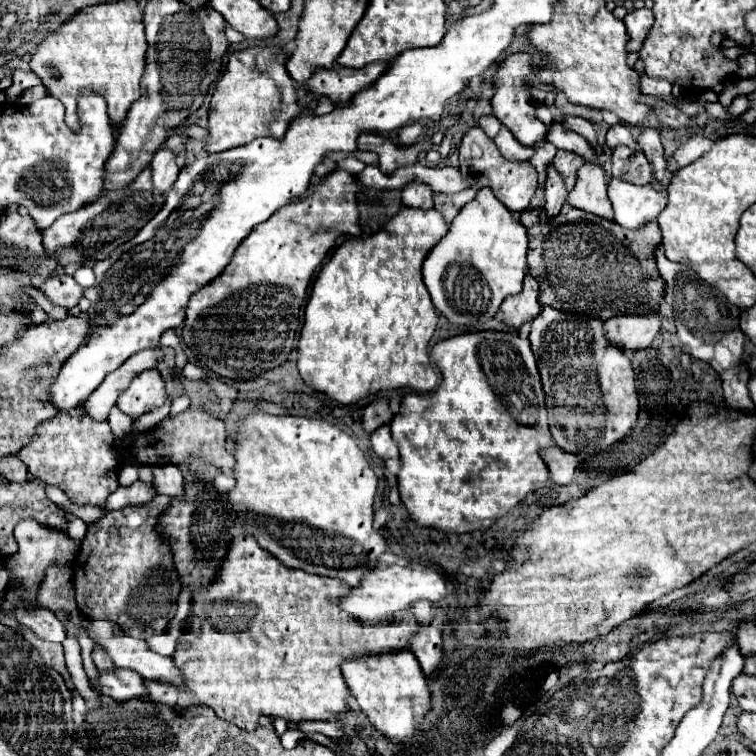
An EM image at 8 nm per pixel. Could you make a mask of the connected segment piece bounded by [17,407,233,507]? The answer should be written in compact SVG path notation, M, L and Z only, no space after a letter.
M77 407L69 413L59 411L53 419L45 421L45 425L39 425L37 437L33 437L33 441L21 449L17 457L27 465L35 479L63 489L73 503L105 507L109 493L113 493L119 485L117 473L127 459L133 459L137 465L179 465L203 457L207 463L229 471L233 467L233 457L223 447L225 439L227 433L221 419L213 419L201 409L187 409L165 419L161 427L119 441L113 437L107 421L89 421L89 417L81 417L81 407Z

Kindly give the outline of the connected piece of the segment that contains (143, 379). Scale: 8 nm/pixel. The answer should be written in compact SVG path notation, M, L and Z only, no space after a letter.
M157 369L141 371L133 377L129 387L119 395L117 407L131 415L131 419L139 419L141 415L161 407L165 403L165 383Z

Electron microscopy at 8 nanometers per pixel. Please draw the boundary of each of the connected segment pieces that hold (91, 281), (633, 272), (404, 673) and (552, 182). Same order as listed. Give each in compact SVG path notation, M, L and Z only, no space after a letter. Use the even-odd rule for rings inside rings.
M79 267L73 277L75 277L75 281L77 281L79 285L83 285L83 289L95 285L95 273L93 273L93 269L89 269L89 267Z
M567 207L557 217L543 217L541 209L525 209L519 213L519 221L525 225L529 235L527 263L529 271L533 271L533 277L539 281L539 301L543 305L597 319L659 309L659 303L663 301L663 281L659 279L657 265L653 261L653 249L661 243L657 221L633 231L623 229L623 249L587 247L587 231L589 241L593 237L595 243L595 225L599 225L601 231L601 219L585 219L577 227L577 223L567 223ZM583 231L585 235L581 235Z
M401 651L381 657L347 659L341 663L345 683L357 699L361 711L369 717L373 727L393 743L407 745L419 733L425 713L431 711L431 693L419 661L411 651Z
M549 165L545 179L545 211L547 215L557 215L567 199L567 187L559 175L559 171Z

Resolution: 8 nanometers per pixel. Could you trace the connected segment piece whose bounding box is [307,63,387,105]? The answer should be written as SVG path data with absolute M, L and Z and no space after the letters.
M387 63L381 65L367 65L365 69L323 69L313 73L309 81L309 89L319 95L327 95L333 99L335 105L345 105L355 91L369 87L383 71Z

